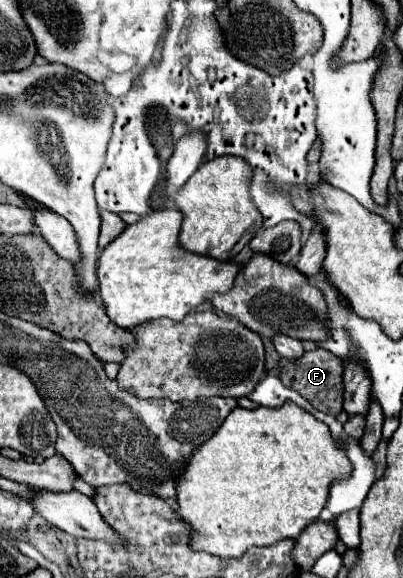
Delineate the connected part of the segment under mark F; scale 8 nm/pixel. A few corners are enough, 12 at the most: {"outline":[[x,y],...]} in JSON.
{"outline":[[320,347],[278,377],[314,409],[342,411],[344,363]]}

